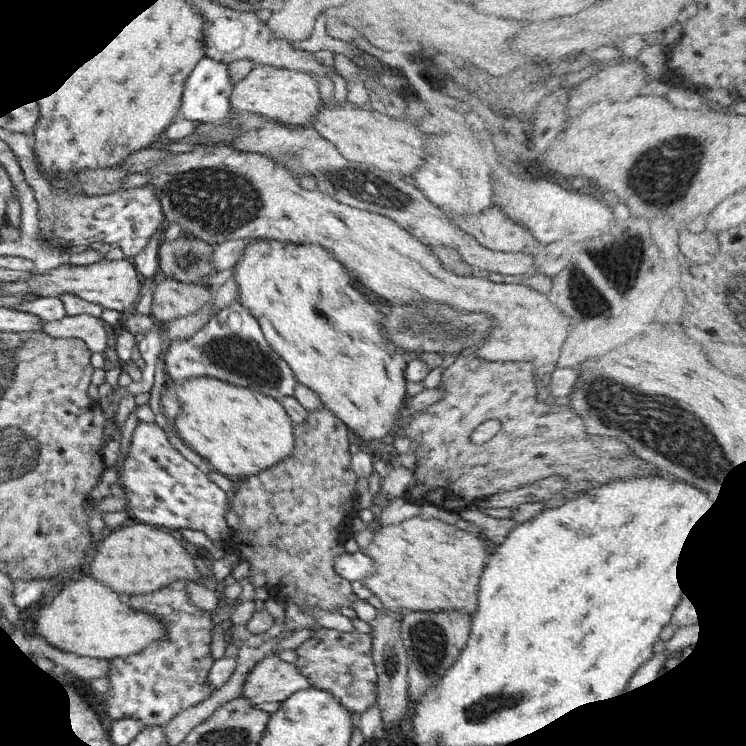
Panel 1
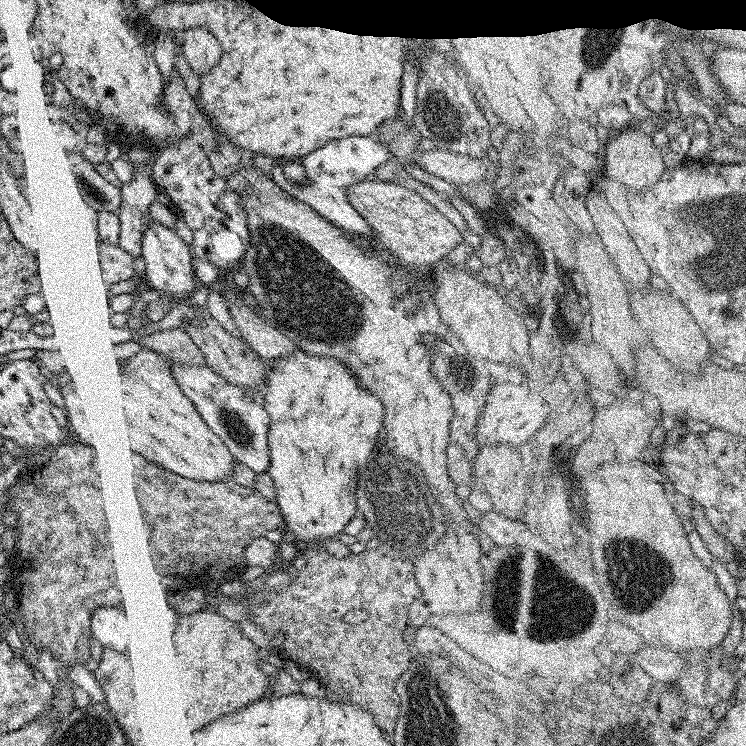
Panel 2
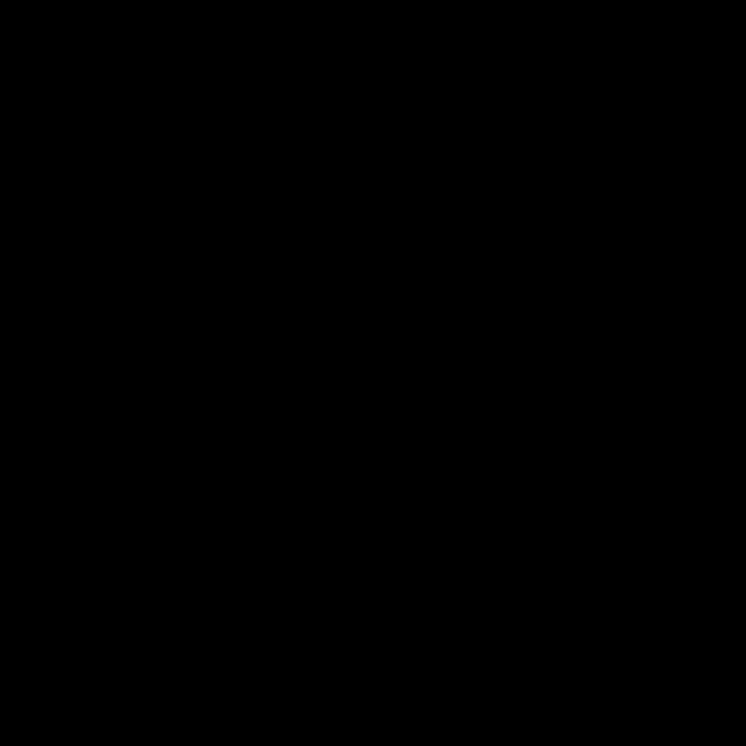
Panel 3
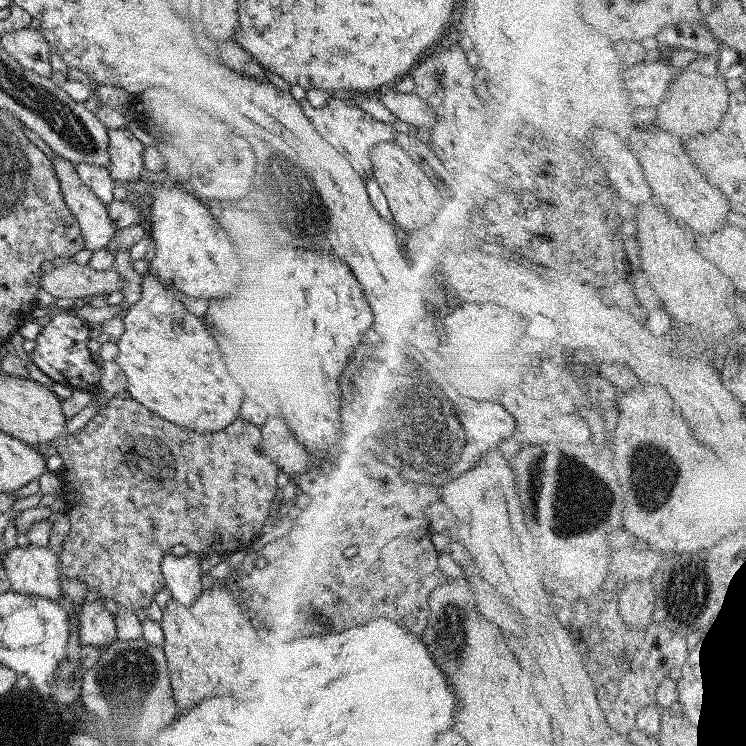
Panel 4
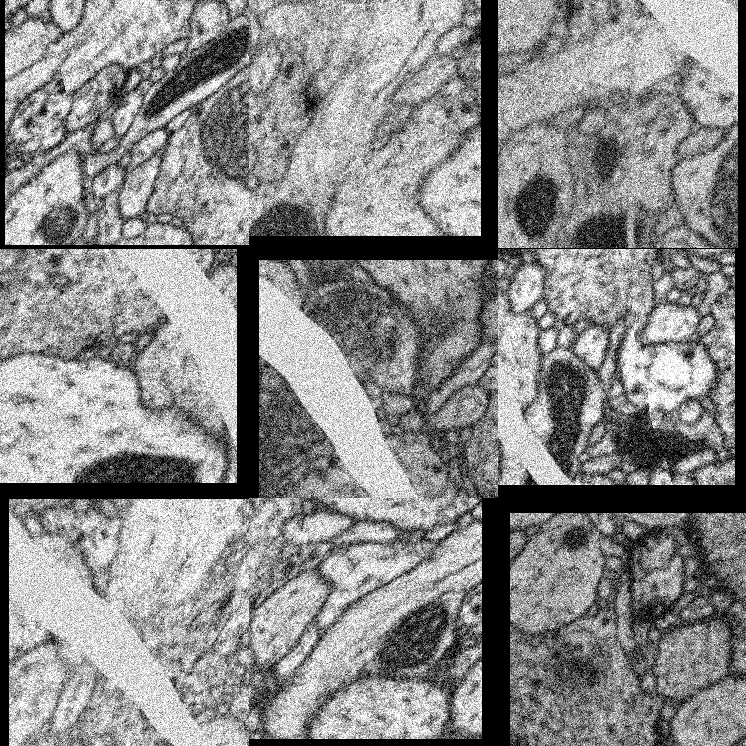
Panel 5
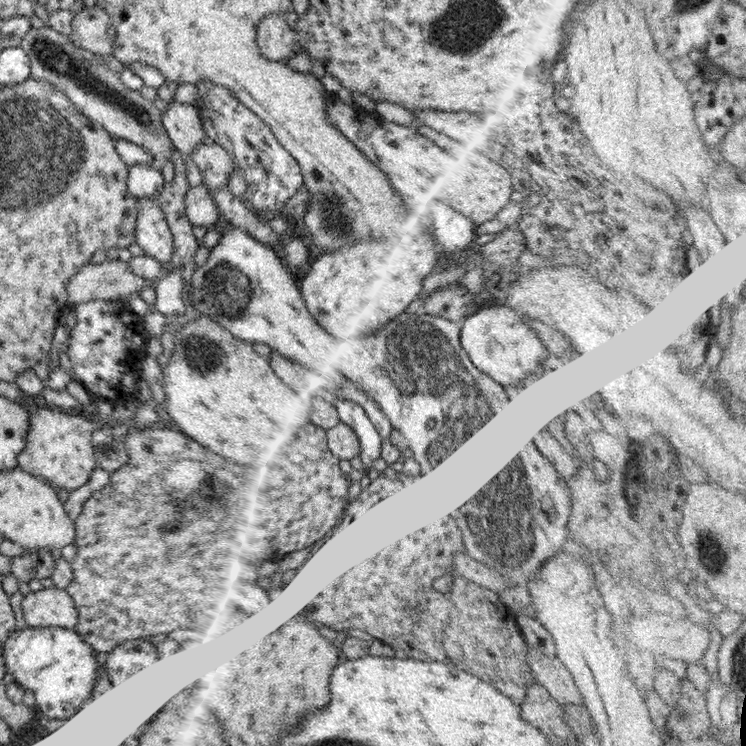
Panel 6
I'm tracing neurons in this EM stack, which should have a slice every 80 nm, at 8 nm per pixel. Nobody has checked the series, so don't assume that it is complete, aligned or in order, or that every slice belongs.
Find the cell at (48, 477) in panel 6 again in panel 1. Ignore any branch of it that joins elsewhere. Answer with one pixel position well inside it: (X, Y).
(137, 560)

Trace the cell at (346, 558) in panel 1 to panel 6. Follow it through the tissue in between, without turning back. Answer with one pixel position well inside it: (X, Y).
(250, 596)

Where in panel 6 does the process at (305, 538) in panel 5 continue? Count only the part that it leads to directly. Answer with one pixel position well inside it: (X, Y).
(465, 128)

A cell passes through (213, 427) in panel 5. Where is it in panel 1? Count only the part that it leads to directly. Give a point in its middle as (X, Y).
(422, 564)

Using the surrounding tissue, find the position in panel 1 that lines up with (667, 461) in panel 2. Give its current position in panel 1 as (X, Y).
(681, 64)

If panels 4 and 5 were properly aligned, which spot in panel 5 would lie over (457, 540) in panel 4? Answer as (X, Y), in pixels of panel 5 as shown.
(457, 21)

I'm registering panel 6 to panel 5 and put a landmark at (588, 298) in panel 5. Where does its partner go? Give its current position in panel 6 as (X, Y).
(139, 609)

